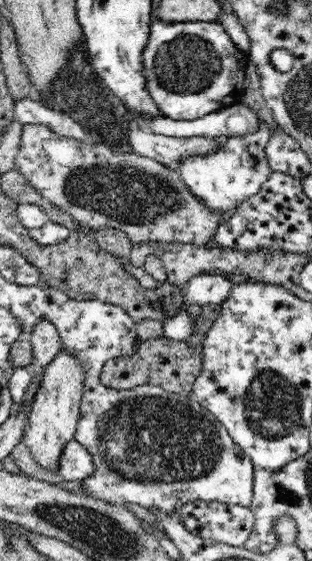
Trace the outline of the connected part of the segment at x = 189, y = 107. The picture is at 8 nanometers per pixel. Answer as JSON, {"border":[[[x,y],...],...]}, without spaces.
{"border":[[[153,19],[143,62],[147,89],[161,115],[174,120],[202,118],[211,112],[237,104],[246,92],[248,56],[241,52],[217,22],[166,23]]]}

